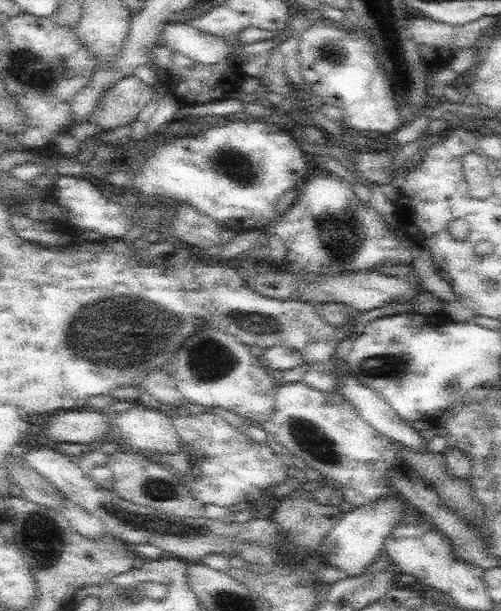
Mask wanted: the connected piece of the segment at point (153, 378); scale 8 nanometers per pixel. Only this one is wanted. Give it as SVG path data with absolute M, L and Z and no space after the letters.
M169 368L149 372L144 384L146 386L143 389L164 405L184 406L188 403L188 400L178 391L174 375L169 375Z

